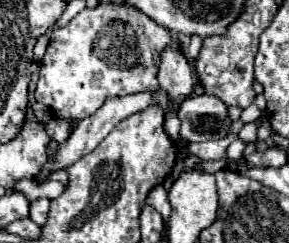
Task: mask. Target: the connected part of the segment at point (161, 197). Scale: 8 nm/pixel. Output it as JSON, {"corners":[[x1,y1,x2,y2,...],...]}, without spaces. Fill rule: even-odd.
{"corners":[[155,186,149,196,147,196,147,204,153,206,163,218,165,218,165,224,169,220,169,214,171,214,171,206,167,202,167,190,163,186]]}

